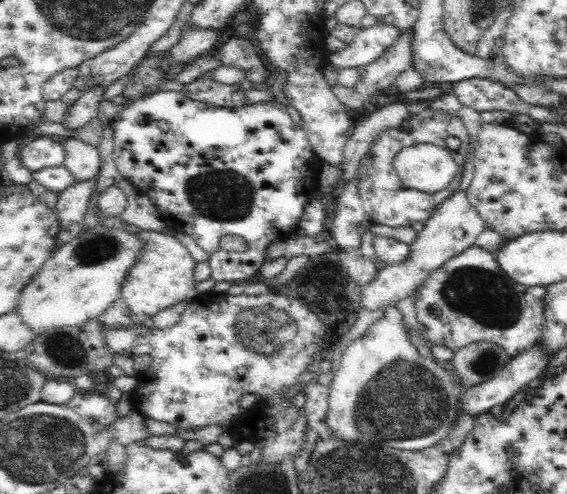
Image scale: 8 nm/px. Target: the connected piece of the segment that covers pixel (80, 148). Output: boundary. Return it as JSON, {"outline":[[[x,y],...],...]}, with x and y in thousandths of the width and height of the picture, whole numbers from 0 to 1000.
{"outline":[[[122,277],[109,294],[118,314],[113,340],[127,354],[131,368],[164,366],[164,377],[171,383],[169,364],[176,356],[178,328],[169,298],[131,277]]]}

